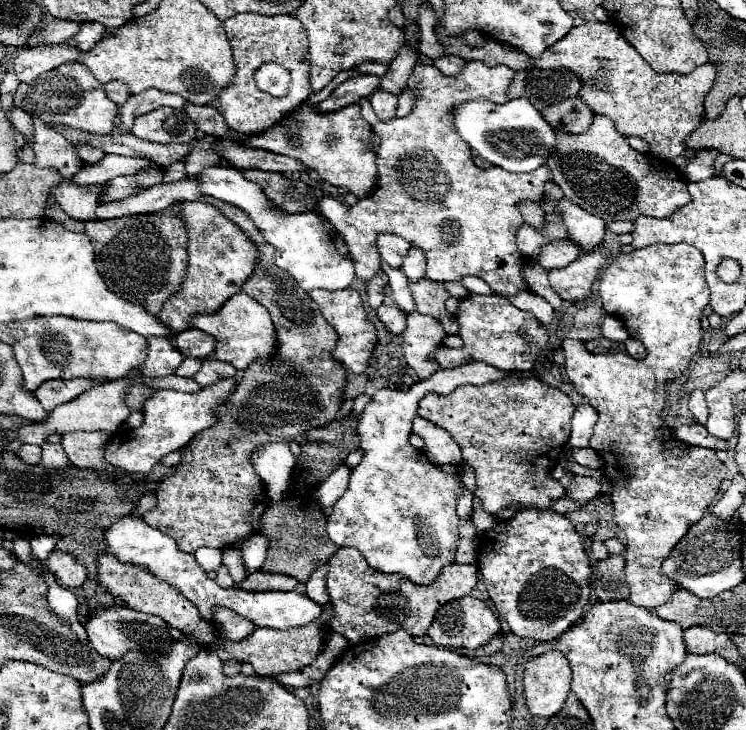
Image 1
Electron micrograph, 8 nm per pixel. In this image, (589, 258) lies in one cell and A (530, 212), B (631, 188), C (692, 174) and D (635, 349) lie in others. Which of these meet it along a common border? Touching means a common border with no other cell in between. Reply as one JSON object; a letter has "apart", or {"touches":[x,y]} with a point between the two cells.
{"A":"apart","B":"apart","C":"apart","D":"apart"}

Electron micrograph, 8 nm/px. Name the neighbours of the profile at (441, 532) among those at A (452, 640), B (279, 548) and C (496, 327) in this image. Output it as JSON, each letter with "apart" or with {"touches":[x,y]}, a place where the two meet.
{"A":"apart","B":{"touches":[328,535]},"C":{"touches":[474,361]}}

